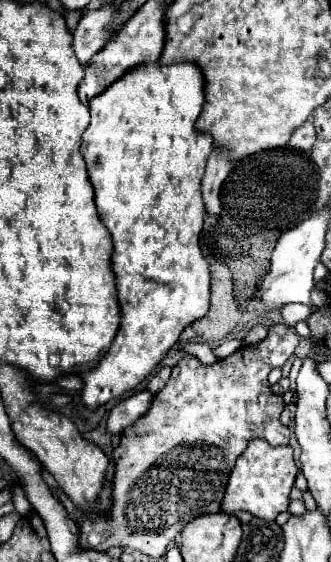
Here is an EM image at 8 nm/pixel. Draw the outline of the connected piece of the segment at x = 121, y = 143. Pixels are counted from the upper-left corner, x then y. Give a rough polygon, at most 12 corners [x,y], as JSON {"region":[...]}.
{"region":[[192,63],[88,103],[80,153],[112,235],[120,329],[96,411],[208,313]]}

